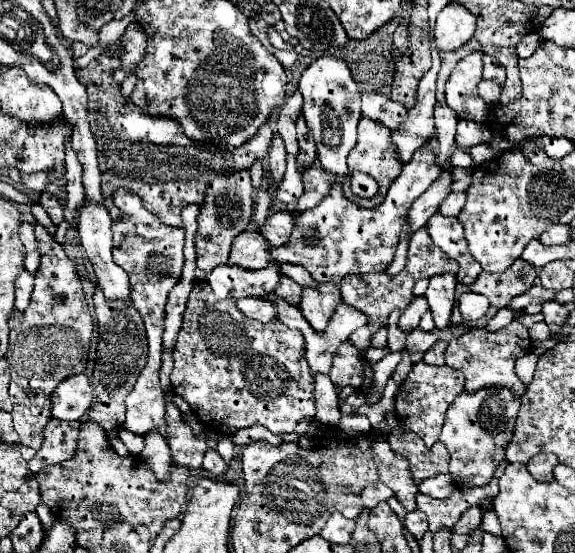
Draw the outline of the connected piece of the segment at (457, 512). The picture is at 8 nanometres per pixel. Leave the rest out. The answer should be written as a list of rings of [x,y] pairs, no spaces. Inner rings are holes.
[[[502,461],[496,467],[496,473],[488,487],[480,489],[454,489],[454,493],[448,499],[434,499],[428,495],[418,493],[416,495],[417,508],[426,513],[428,528],[434,533],[440,527],[454,527],[460,515],[474,505],[480,505],[482,501],[492,501],[492,497],[498,495],[498,479],[504,473],[504,467],[508,461]]]

